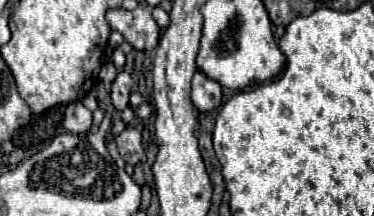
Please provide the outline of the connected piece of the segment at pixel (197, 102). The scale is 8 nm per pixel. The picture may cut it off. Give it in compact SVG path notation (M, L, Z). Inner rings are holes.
M197 69L191 83L191 101L199 111L213 111L221 103L221 85Z

